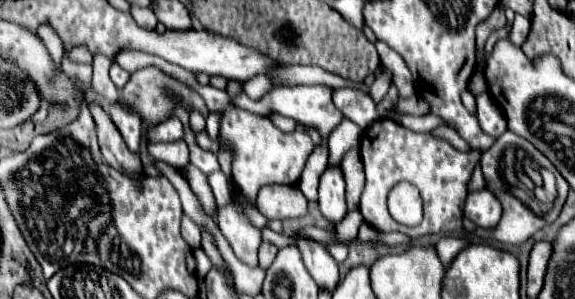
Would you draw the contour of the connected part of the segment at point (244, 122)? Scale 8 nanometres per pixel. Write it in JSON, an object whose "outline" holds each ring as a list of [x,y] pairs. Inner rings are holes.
{"outline":[[[124,50],[116,56],[116,62],[130,74],[136,72],[136,70],[142,70],[146,66],[158,66],[164,74],[176,78],[178,82],[182,82],[188,88],[192,88],[194,92],[198,92],[202,96],[202,100],[206,102],[206,106],[212,106],[212,112],[220,114],[218,142],[220,142],[220,146],[228,146],[232,150],[232,178],[234,178],[234,184],[238,184],[240,192],[244,196],[248,196],[252,202],[256,198],[256,192],[266,184],[296,184],[298,182],[300,172],[306,164],[306,158],[314,148],[310,136],[304,130],[296,130],[292,134],[280,132],[276,126],[272,126],[268,116],[252,114],[248,110],[240,110],[238,106],[232,106],[232,100],[224,90],[198,84],[190,70],[184,70],[176,64],[170,64],[170,62],[158,58],[158,56],[144,54],[144,52],[134,52],[134,50]]]}

